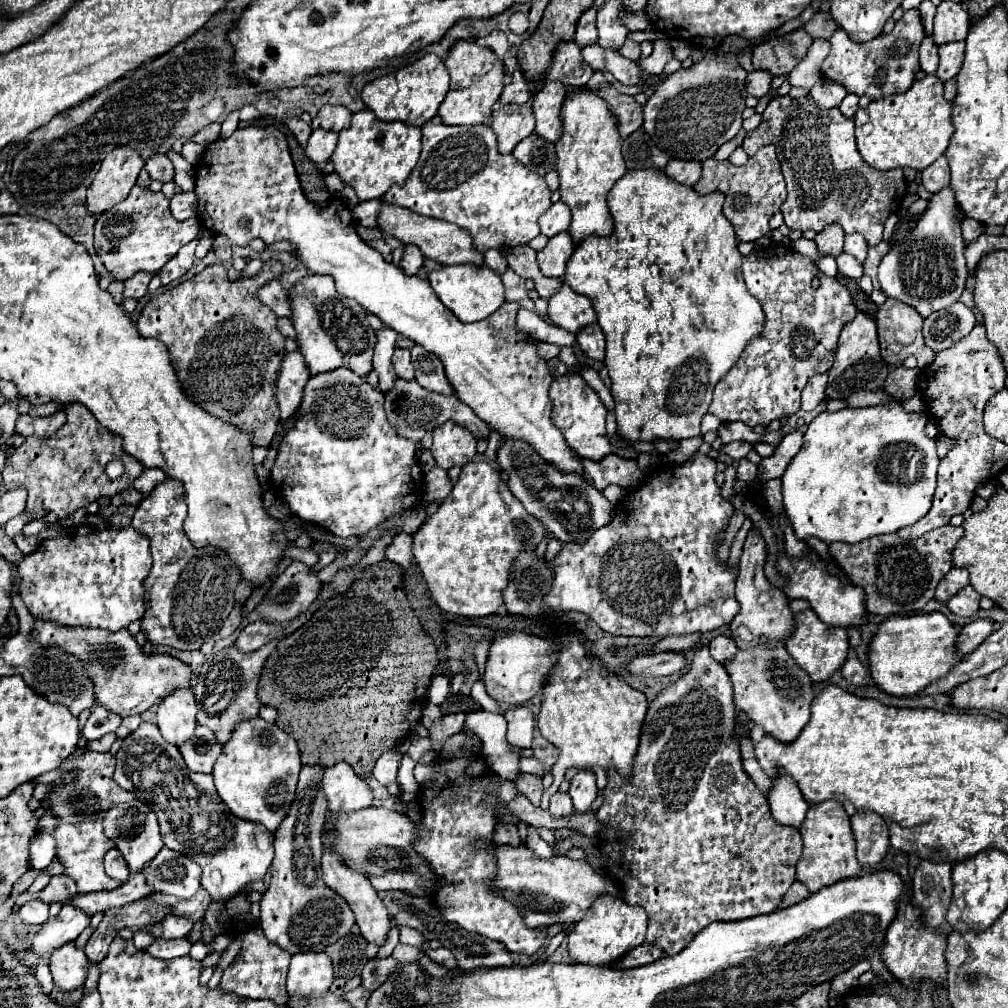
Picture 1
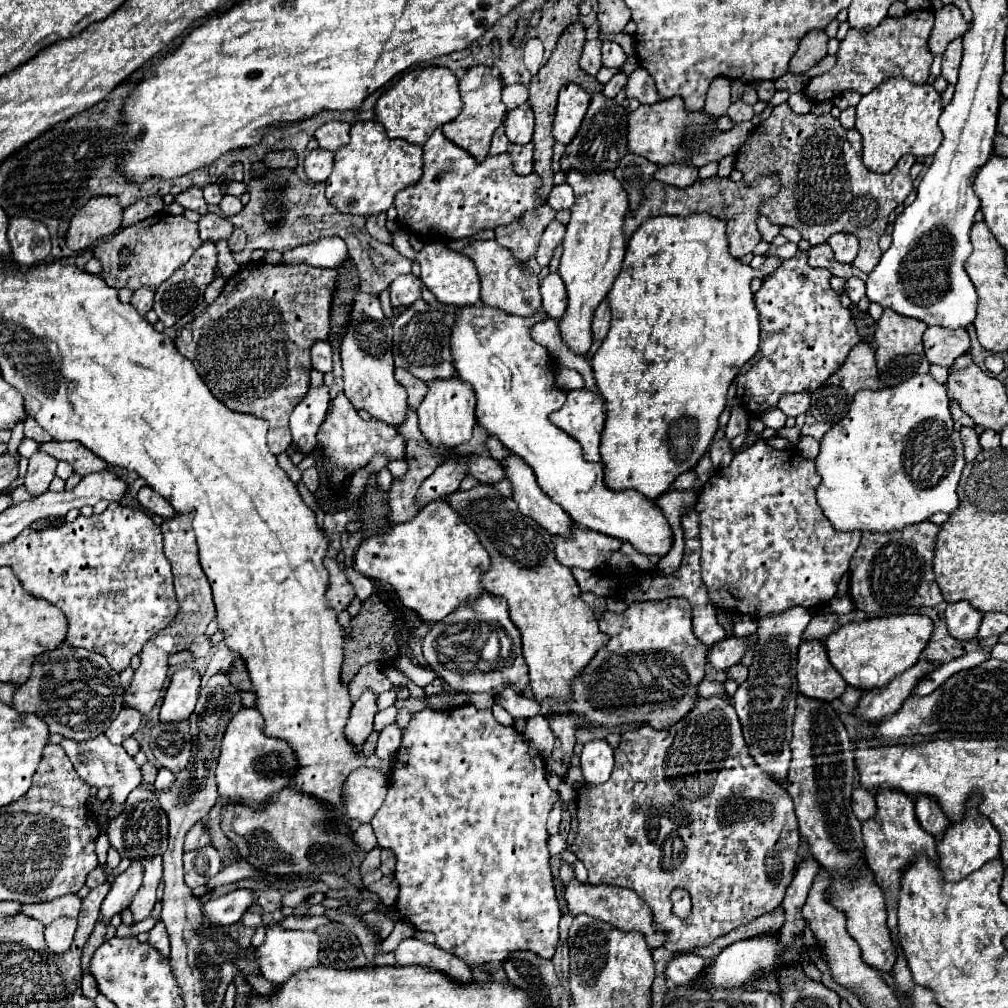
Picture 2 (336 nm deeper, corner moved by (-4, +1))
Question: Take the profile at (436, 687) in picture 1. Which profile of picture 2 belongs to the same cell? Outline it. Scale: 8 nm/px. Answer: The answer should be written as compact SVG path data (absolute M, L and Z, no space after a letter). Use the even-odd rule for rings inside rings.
M400 655L394 665L396 665L396 669L400 669L408 679L412 679L420 687L426 687L428 683L432 683L436 679L436 673L432 669L426 669L426 667L412 663L406 655Z

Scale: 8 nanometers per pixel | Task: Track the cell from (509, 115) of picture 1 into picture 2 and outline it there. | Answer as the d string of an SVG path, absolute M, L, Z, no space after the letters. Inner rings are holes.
M528 103L510 109L504 121L506 127L506 137L510 143L516 145L526 145L532 141L532 133L534 133L534 113L530 109Z

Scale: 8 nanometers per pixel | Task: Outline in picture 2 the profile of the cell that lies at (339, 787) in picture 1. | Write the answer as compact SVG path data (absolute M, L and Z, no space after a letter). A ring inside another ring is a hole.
M358 767L348 775L342 789L342 807L348 819L368 823L380 809L386 797L388 781L382 773L368 767Z

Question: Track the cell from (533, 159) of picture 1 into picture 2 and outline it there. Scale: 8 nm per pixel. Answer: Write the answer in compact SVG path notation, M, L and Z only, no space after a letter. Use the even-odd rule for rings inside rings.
M534 143L528 145L508 145L508 151L514 161L514 169L520 175L528 175L534 171Z

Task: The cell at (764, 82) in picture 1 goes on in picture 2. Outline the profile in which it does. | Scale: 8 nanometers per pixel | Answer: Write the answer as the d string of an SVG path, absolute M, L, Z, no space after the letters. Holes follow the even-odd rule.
M738 99L728 107L728 115L732 117L734 123L744 123L744 121L750 121L754 117L754 111L752 111L752 105Z

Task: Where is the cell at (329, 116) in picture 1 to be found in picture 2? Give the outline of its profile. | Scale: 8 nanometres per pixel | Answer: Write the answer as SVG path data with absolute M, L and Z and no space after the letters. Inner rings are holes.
M330 121L330 123L324 123L322 127L318 127L314 137L316 137L320 147L336 151L336 149L340 149L342 145L346 145L350 141L348 133L350 133L350 125L348 123Z

